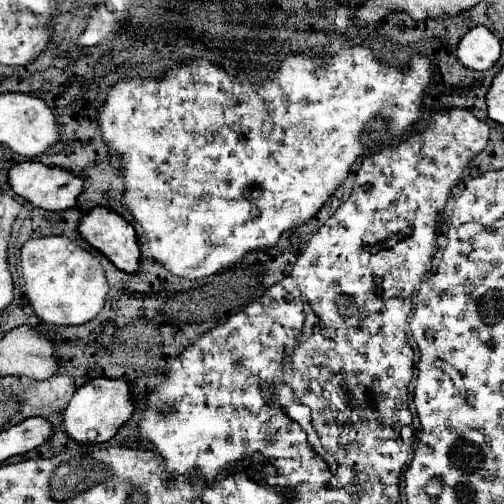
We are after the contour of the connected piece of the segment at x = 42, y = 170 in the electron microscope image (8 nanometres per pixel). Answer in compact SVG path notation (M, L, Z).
M33 160L23 162L23 164L15 164L9 170L9 184L11 184L15 194L29 200L37 208L51 210L51 212L73 208L77 204L79 194L83 192L83 178L81 176L77 176L71 170L65 170L65 168L45 166L41 162L33 162Z

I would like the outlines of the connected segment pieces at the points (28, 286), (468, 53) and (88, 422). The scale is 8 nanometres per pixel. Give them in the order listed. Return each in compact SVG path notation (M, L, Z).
M45 236L25 242L21 248L21 272L25 294L35 314L57 326L79 326L91 322L107 298L107 280L99 260L67 236Z
M471 28L457 48L457 58L469 70L489 70L501 56L499 40L485 28Z
M91 378L73 394L73 398L63 414L65 432L79 444L101 444L101 442L111 440L117 434L117 430L127 420L131 420L131 416L135 412L133 390L135 390L135 384L131 380Z

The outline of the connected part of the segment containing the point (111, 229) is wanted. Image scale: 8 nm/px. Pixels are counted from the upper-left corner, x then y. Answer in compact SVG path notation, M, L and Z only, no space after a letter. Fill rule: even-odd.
M93 208L83 216L79 232L119 270L127 274L137 272L141 262L137 234L133 224L129 224L121 214L117 214L111 208Z

